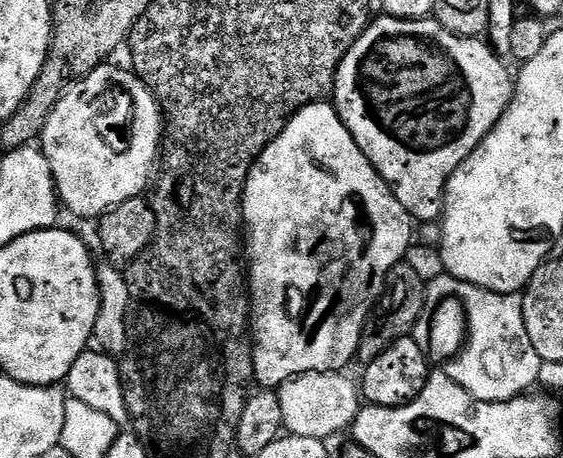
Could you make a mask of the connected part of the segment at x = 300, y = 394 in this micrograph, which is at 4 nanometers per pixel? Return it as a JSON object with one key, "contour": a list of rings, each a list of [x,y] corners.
{"contour":[[[342,370],[327,372],[305,372],[278,388],[284,430],[295,437],[319,438],[328,440],[329,436],[345,429],[348,430],[361,410],[361,391],[354,381]]]}

